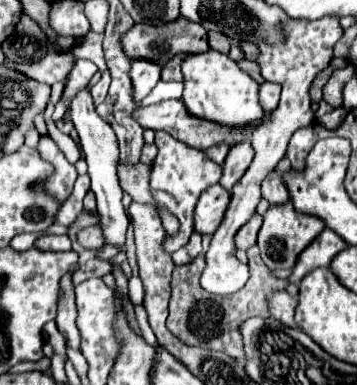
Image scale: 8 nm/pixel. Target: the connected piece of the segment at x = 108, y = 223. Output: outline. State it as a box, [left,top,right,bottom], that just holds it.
[70,86,128,250]

